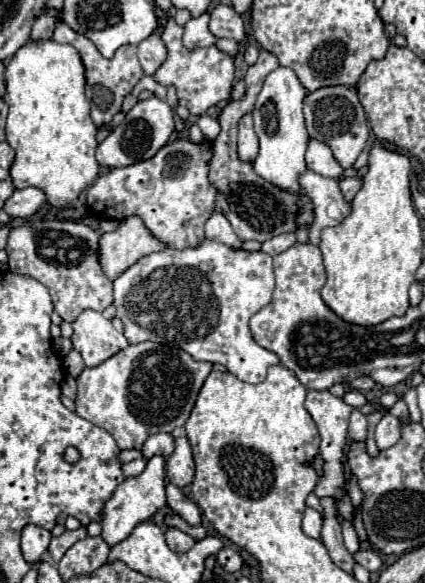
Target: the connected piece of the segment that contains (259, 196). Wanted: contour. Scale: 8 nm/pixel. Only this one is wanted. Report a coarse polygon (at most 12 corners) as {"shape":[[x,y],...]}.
{"shape":[[259,48],[247,94],[219,116],[209,182],[241,240],[295,232],[299,194],[237,156],[237,122],[277,56]]}

